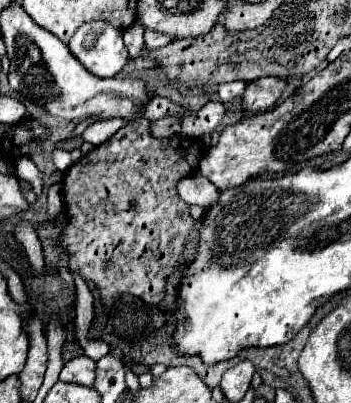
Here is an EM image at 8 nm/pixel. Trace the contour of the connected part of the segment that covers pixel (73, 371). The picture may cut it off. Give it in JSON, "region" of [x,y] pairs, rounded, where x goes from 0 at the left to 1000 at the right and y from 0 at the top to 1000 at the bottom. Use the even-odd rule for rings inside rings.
{"region":[[[248,883],[202,888],[168,928],[168,943],[242,953],[242,958],[265,958],[265,938],[271,938],[271,893],[259,893]]]}

